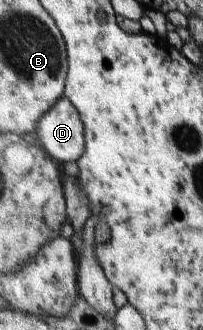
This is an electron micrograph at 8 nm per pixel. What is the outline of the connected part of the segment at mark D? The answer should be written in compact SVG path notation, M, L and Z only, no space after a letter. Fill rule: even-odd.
M65 95L39 121L36 134L42 147L59 166L78 162L85 155L85 127L78 108Z

